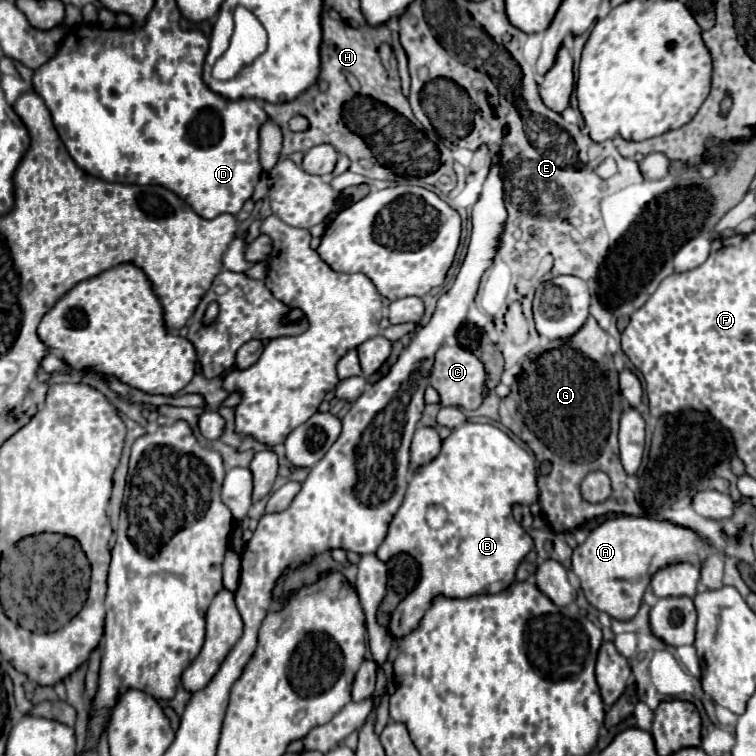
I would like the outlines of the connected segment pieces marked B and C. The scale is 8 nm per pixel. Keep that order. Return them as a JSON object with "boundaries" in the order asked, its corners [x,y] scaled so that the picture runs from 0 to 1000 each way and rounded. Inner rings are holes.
{"boundaries":[[[[614,558],[611,563],[601,566],[598,574],[585,585],[582,601],[571,611],[545,622],[534,664],[526,672],[521,688],[516,690],[513,709],[497,728],[497,735],[507,743],[512,743],[525,733],[548,733],[550,741],[556,743],[556,763],[548,778],[548,786],[540,786],[519,810],[513,828],[519,841],[534,841],[545,836],[558,820],[561,810],[569,804],[571,788],[577,786],[587,786],[593,791],[619,791],[627,786],[656,786],[677,772],[685,746],[706,722],[698,704],[680,688],[677,669],[680,667],[701,669],[712,664],[709,632],[712,622],[709,622],[709,606],[704,601],[698,601],[690,590],[685,590],[661,566],[630,558]],[[571,667],[582,667],[593,675],[593,688],[582,701],[569,698],[563,690],[563,675]]],[[[585,458],[577,466],[577,479],[571,487],[569,508],[579,516],[579,521],[585,526],[585,537],[608,537],[616,542],[630,542],[640,526],[638,524],[640,500],[643,500],[640,484],[624,466],[616,466],[606,458]]]]}

